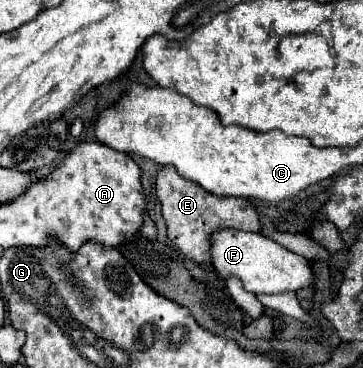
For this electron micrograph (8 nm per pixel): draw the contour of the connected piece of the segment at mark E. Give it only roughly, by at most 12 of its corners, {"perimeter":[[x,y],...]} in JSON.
{"perimeter":[[171,165],[157,175],[167,235],[209,263],[215,229],[261,231],[249,199],[219,197]]}

